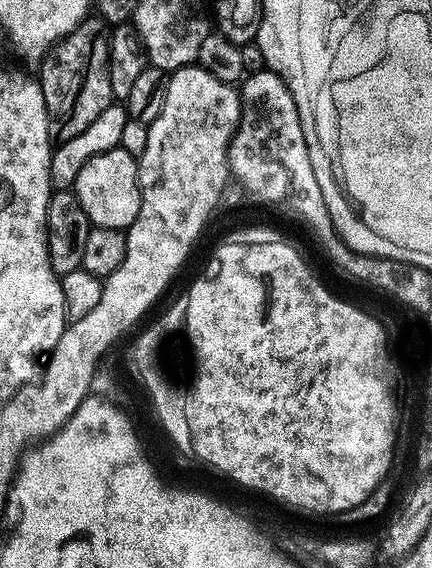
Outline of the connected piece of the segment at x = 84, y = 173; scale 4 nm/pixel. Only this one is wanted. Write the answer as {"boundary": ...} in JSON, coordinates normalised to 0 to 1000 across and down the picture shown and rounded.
{"boundary":[[[282,261],[248,262],[218,273],[181,301],[171,338],[190,371],[199,371],[206,391],[220,400],[294,403],[319,386],[324,370],[324,317],[319,283]]]}

